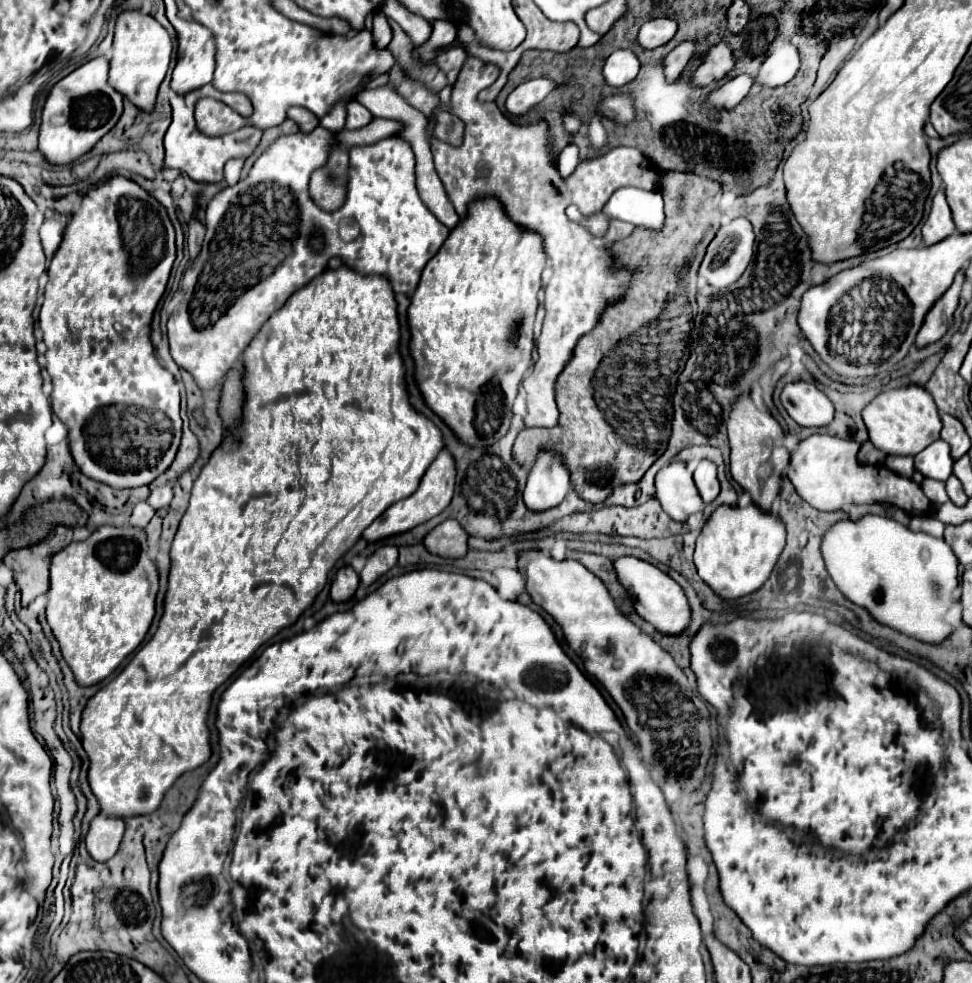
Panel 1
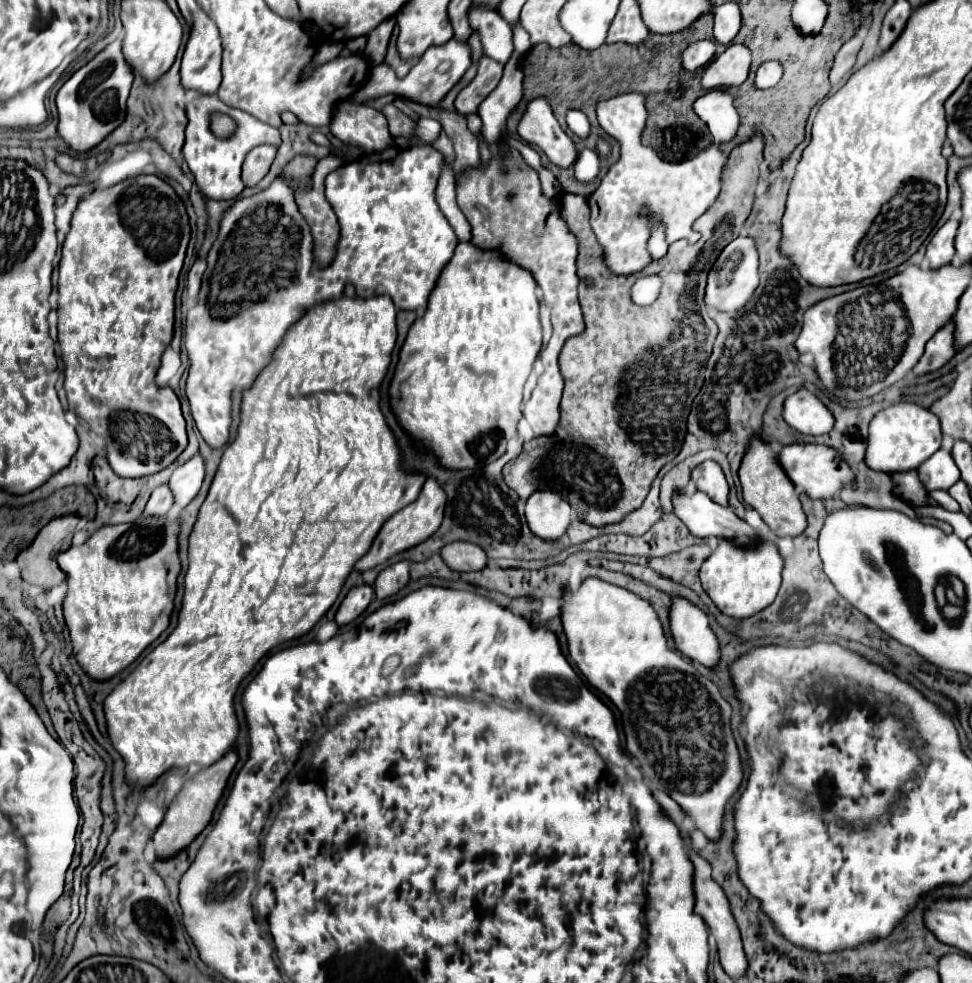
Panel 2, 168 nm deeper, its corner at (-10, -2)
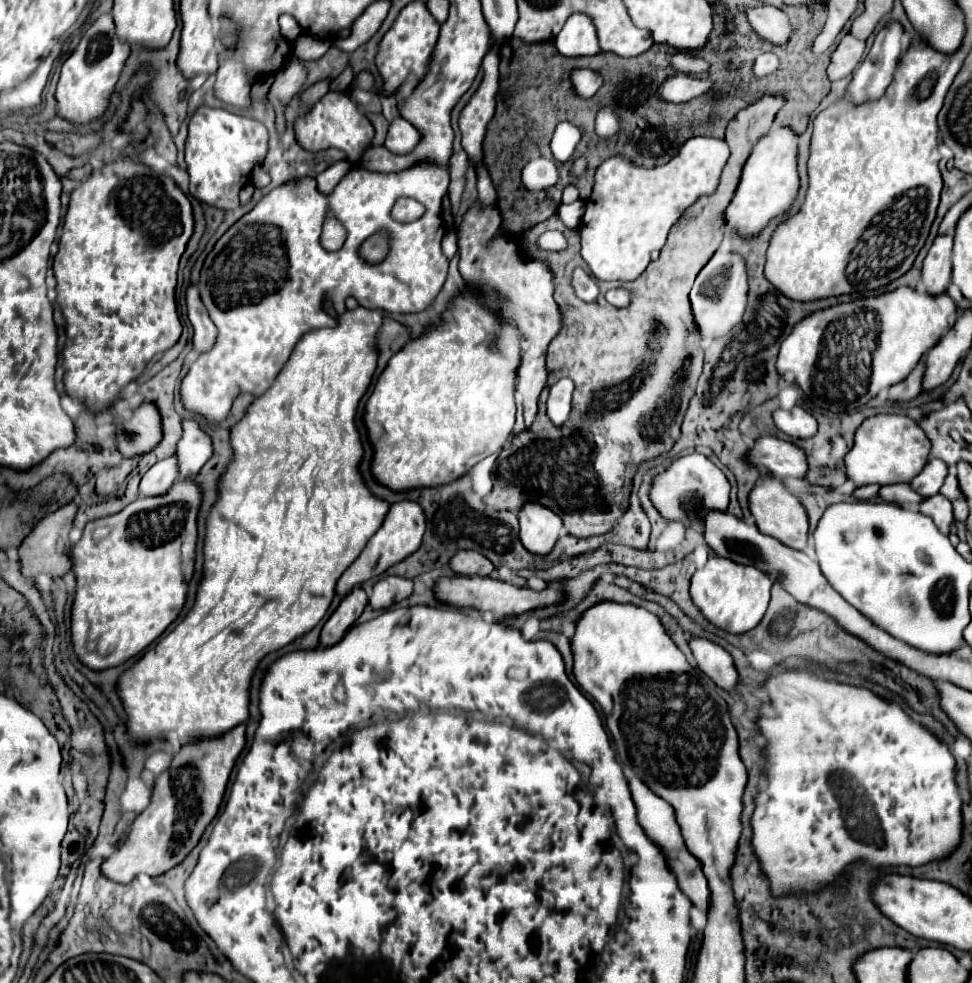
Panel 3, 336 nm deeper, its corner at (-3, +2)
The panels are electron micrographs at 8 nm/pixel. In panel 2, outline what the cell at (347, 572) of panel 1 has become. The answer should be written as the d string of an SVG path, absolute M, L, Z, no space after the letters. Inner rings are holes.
M369 585L353 587L347 593L347 597L343 599L343 603L341 603L339 611L337 611L337 617L335 617L337 625L343 627L343 625L355 621L367 609L367 605L371 603L371 599L373 599L373 587L369 587Z

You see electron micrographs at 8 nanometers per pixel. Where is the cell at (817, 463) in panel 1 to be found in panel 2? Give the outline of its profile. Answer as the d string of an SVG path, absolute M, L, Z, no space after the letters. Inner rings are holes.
M785 445L777 453L777 461L793 481L797 491L807 493L813 499L833 497L839 489L853 483L855 471L839 457L839 453L827 445Z

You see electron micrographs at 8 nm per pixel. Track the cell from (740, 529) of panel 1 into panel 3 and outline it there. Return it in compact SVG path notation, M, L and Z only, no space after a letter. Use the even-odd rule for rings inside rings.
M724 557L708 559L702 569L696 569L692 575L690 595L696 607L704 613L704 617L714 623L716 627L728 633L746 633L760 623L764 611L770 601L772 579L768 573L756 567L744 567Z

